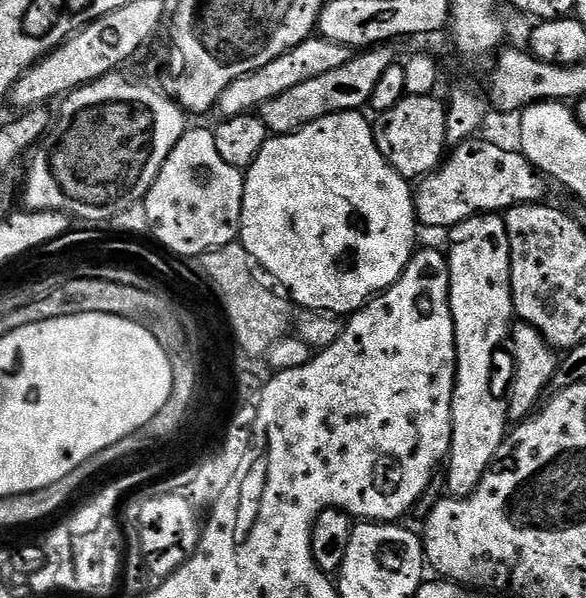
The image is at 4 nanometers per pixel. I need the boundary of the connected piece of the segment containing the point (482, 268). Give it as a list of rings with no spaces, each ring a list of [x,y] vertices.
[[[502,213],[478,214],[461,224],[450,227],[451,247],[445,253],[449,264],[451,295],[449,304],[455,325],[455,387],[451,401],[451,453],[445,462],[447,470],[446,493],[453,498],[468,498],[481,484],[489,464],[497,456],[503,439],[509,433],[508,399],[491,387],[491,369],[495,366],[495,349],[508,341],[516,321],[513,292],[511,291],[511,249],[507,219]]]

